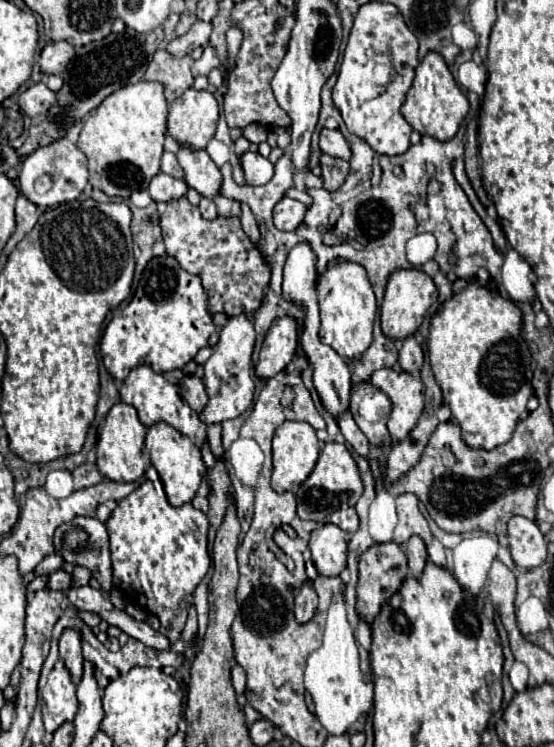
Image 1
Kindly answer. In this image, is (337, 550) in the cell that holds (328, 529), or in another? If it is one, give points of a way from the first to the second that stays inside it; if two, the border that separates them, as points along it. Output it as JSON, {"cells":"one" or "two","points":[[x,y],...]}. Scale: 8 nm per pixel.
{"cells":"one","points":[[330,541]]}

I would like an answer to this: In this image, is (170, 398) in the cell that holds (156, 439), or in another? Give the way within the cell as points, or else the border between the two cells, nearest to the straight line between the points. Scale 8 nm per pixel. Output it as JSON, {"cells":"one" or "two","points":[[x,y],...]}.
{"cells":"two","points":[[147,428],[159,422],[168,423],[168,425],[177,429],[180,433],[186,434],[194,442],[194,445],[201,448]]}

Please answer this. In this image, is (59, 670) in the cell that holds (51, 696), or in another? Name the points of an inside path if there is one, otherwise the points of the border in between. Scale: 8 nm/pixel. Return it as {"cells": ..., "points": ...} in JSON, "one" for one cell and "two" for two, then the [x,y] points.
{"cells":"one","points":[[50,698],[55,702],[59,691]]}

